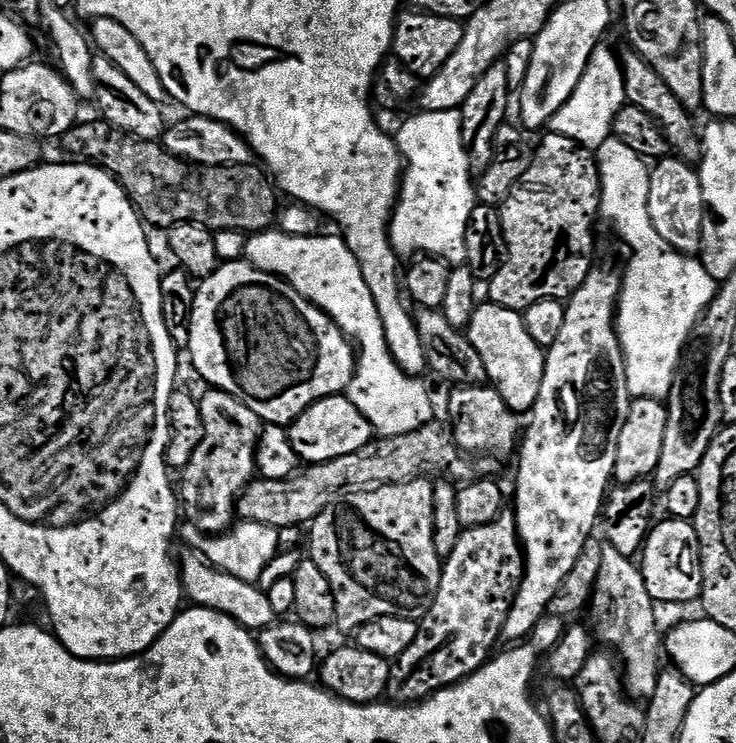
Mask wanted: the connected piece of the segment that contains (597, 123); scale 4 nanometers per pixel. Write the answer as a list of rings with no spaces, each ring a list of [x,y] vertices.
[[[601,42],[590,54],[590,62],[566,106],[554,114],[550,125],[551,131],[558,136],[565,136],[578,142],[583,148],[595,149],[602,146],[612,135],[612,127],[623,110],[627,101],[626,86],[624,85],[624,65],[621,57],[616,56],[612,48],[607,48],[607,43]]]

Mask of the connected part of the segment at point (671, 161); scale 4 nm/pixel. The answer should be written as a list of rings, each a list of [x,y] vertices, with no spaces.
[[[664,158],[657,164],[660,165],[652,168],[650,178],[650,222],[679,252],[699,253],[706,211],[699,171],[689,161],[679,158]]]

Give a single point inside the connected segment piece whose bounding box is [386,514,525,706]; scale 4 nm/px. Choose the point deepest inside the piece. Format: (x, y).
(478, 583)

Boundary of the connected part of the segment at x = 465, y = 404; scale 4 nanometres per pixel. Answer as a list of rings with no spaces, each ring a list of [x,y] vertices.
[[[487,383],[466,384],[451,389],[448,396],[450,427],[461,453],[481,452],[484,456],[508,456],[517,451],[522,440],[521,417],[506,406],[502,394]]]

